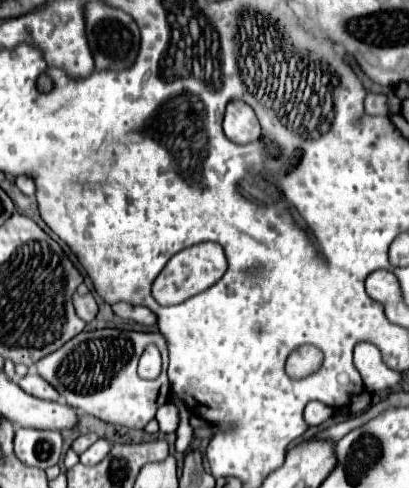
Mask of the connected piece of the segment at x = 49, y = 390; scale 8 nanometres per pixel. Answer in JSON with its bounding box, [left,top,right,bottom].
[17,371,59,401]

